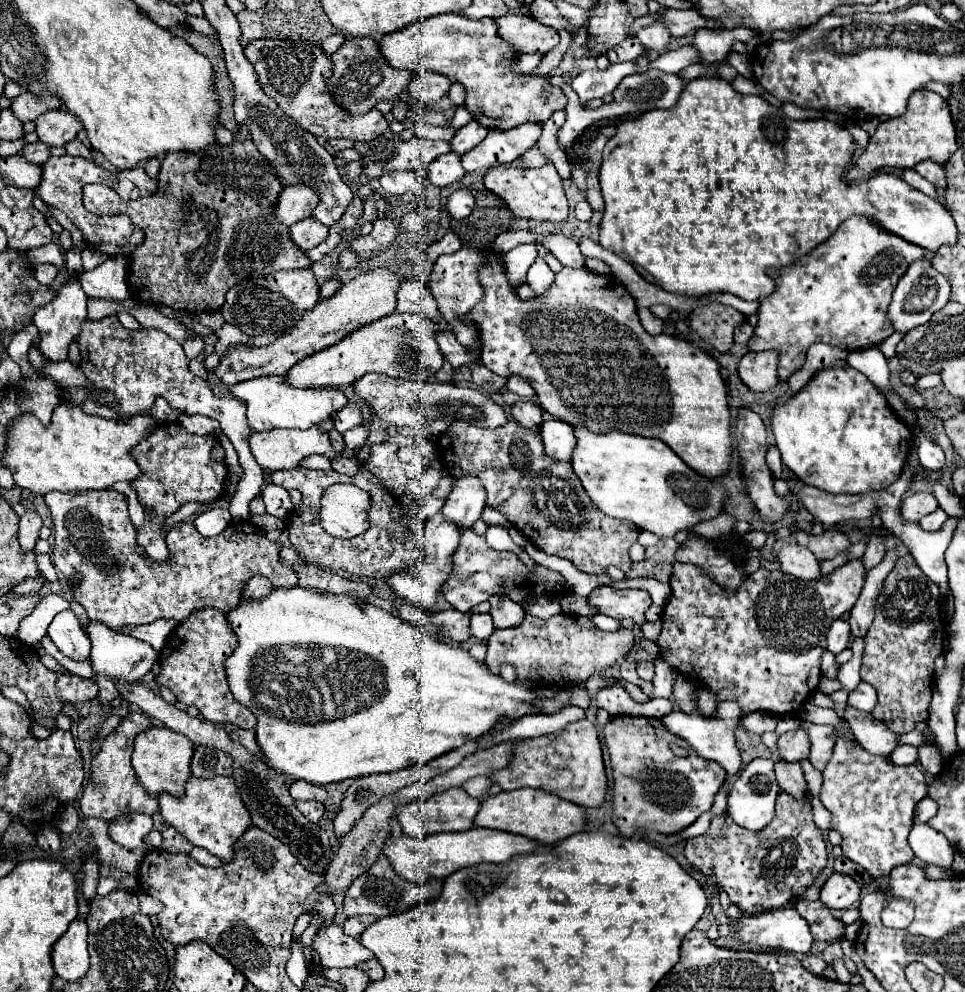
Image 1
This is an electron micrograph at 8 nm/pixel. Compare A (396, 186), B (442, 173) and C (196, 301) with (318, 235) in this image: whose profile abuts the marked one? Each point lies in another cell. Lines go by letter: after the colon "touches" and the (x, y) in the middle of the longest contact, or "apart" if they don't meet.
A: apart
B: apart
C: touches (292, 241)

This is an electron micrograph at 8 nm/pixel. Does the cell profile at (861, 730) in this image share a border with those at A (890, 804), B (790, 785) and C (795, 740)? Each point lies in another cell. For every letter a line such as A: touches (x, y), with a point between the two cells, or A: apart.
A: touches (867, 749)
B: apart
C: apart

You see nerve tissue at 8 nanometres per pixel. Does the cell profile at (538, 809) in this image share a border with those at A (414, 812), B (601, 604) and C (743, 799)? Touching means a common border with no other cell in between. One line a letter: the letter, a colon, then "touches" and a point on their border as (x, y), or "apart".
A: touches (476, 812)
B: apart
C: apart

